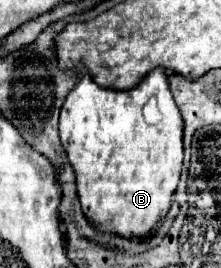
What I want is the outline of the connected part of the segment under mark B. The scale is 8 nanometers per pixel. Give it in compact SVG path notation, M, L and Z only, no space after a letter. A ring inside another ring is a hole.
M164 68L148 72L134 88L100 88L84 74L60 110L60 140L76 170L86 218L104 232L146 236L164 220L182 170L184 122L170 94Z

